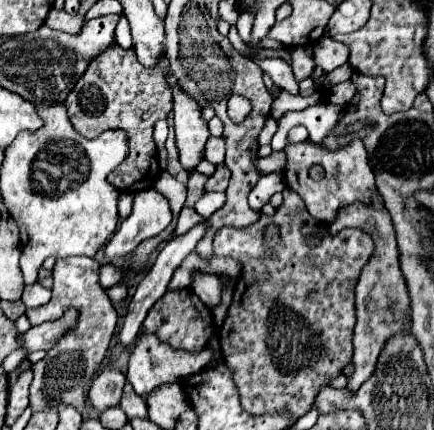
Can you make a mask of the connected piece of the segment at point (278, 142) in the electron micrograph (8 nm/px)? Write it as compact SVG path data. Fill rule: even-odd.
M319 103L313 107L307 107L303 111L285 111L279 117L277 123L277 133L273 135L271 147L273 151L281 151L287 145L287 133L297 127L297 125L305 125L309 131L311 141L319 143L323 141L341 121L343 117L343 107L339 105L331 105L331 103Z

